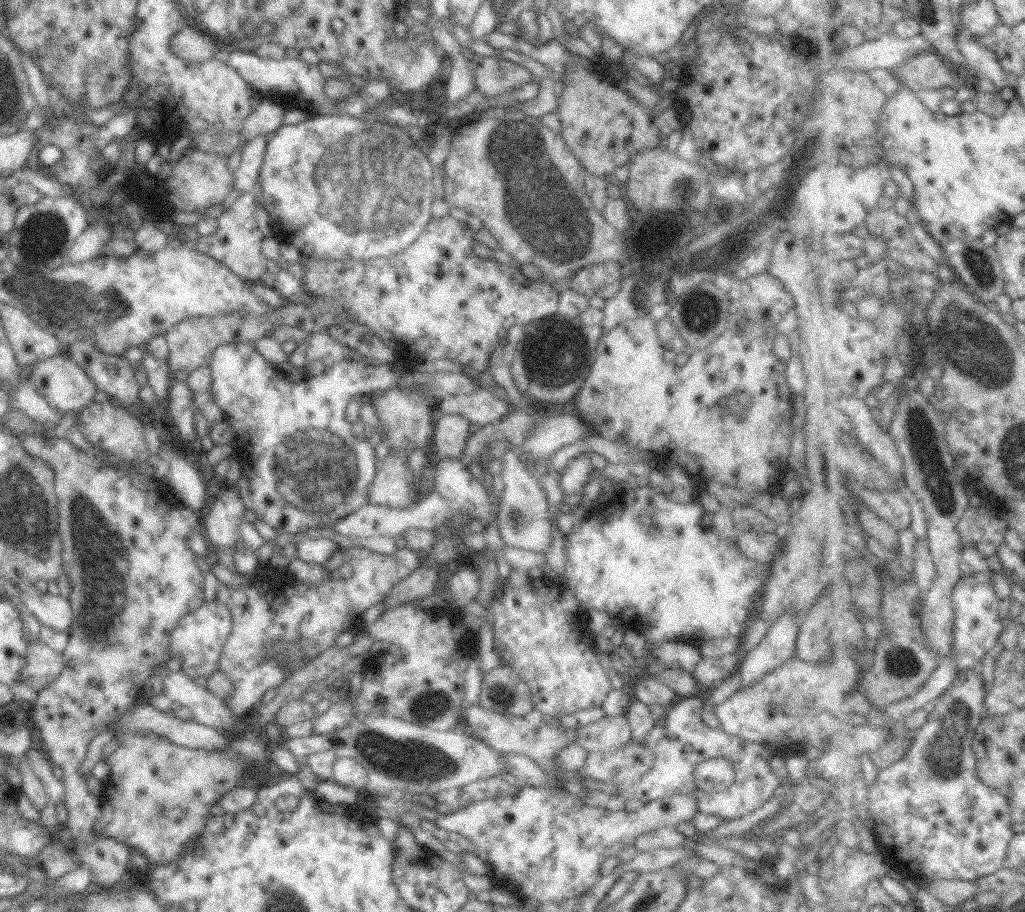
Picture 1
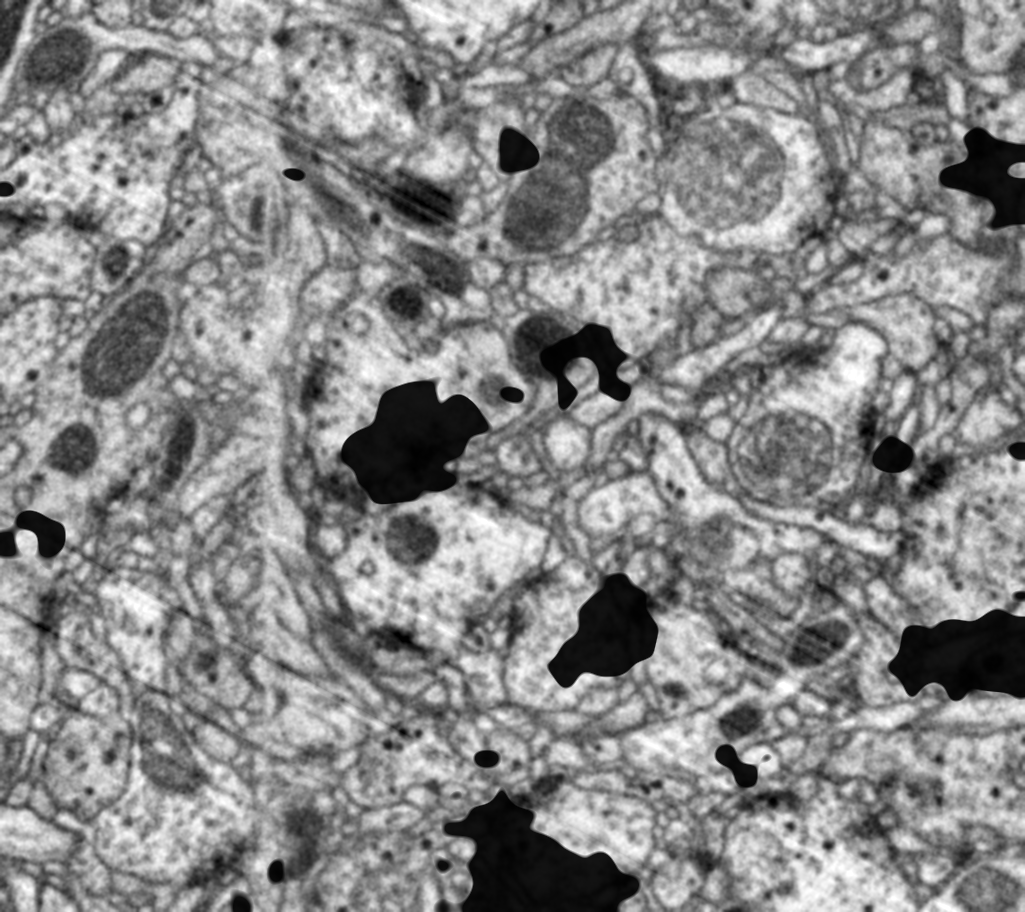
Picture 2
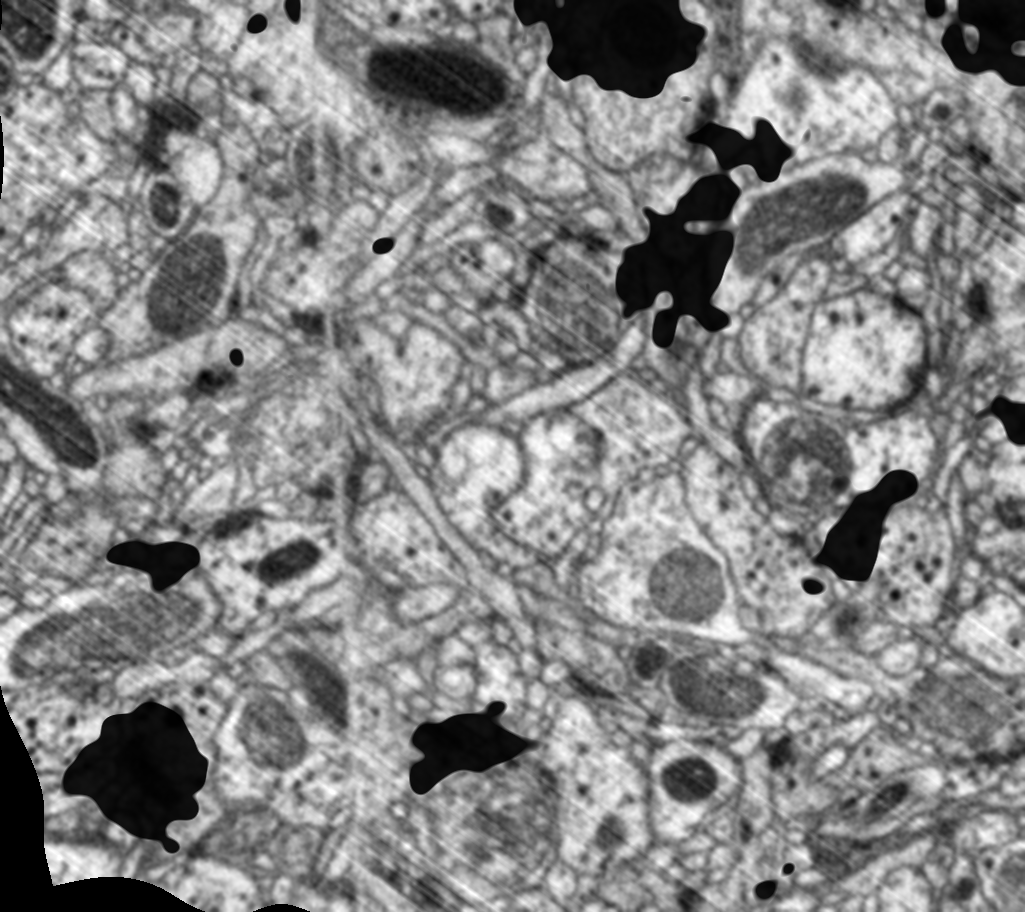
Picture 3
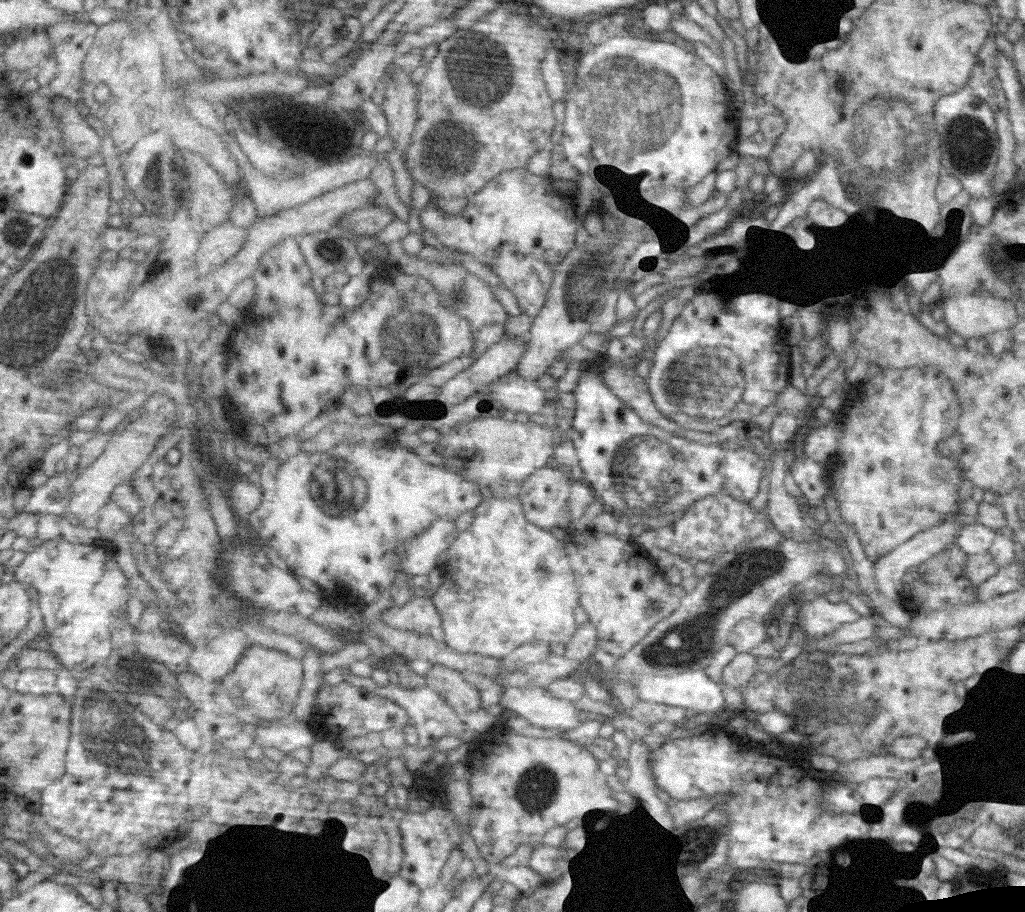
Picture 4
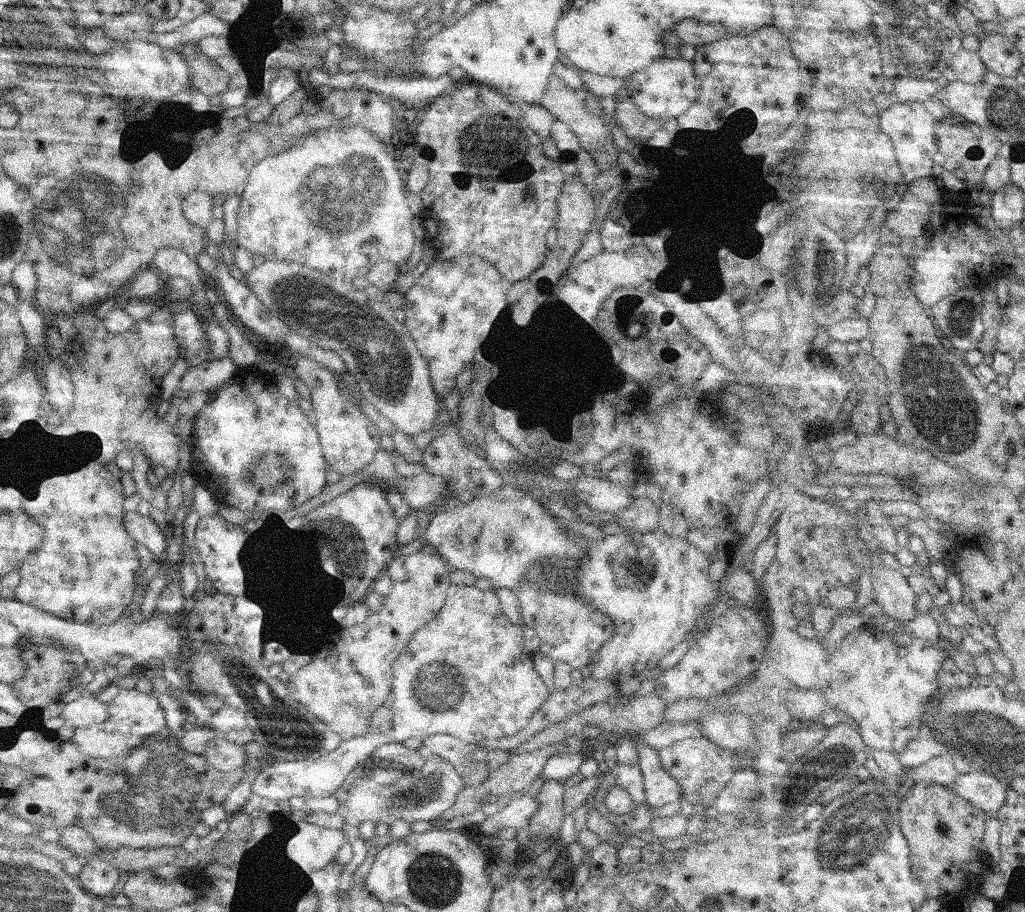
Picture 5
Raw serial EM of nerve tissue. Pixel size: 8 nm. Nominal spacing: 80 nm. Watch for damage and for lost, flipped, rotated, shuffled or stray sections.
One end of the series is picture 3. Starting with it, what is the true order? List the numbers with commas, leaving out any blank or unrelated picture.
3, 5, 4, 2, 1

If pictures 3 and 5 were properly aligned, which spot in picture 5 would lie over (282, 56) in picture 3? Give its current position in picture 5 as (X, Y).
(848, 167)

